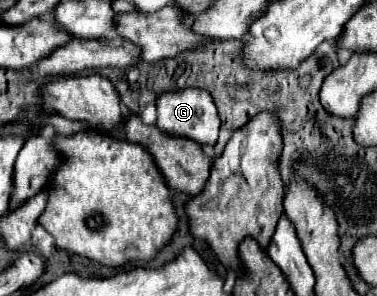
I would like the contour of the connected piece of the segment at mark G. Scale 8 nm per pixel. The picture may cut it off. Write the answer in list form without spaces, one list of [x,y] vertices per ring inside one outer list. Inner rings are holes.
[[[188,87],[188,89],[174,89],[174,91],[164,91],[156,99],[156,109],[158,109],[158,121],[156,125],[170,133],[170,135],[182,135],[188,139],[194,139],[196,143],[208,143],[214,145],[218,139],[218,129],[220,129],[220,115],[214,105],[214,99],[210,97],[208,91]]]

